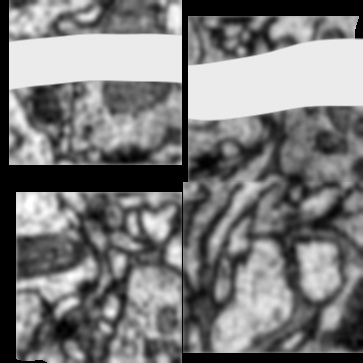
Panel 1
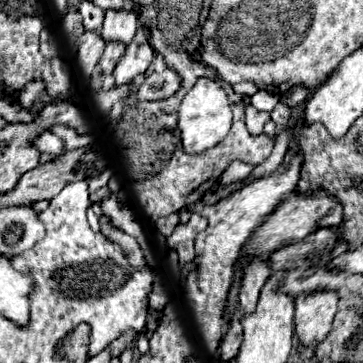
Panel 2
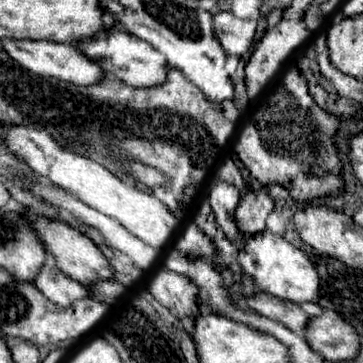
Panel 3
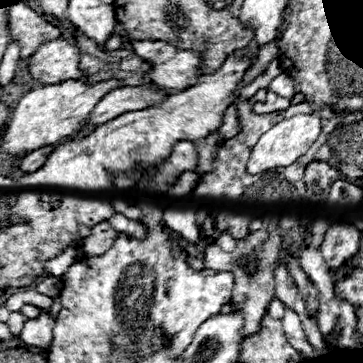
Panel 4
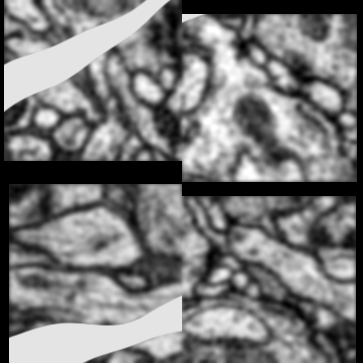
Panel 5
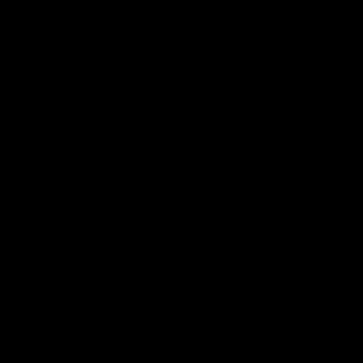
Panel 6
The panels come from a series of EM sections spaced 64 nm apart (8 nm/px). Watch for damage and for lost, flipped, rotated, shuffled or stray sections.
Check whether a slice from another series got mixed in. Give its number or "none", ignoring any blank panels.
3

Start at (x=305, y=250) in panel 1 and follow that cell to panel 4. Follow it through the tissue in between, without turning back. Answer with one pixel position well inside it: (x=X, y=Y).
(x=55, y=61)

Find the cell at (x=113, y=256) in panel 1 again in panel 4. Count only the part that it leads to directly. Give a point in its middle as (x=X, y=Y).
(x=98, y=240)

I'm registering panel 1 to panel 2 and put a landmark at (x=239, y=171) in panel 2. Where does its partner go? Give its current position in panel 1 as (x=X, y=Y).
(x=240, y=148)

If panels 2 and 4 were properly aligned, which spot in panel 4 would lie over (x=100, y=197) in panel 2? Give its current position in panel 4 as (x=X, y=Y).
(x=217, y=259)

